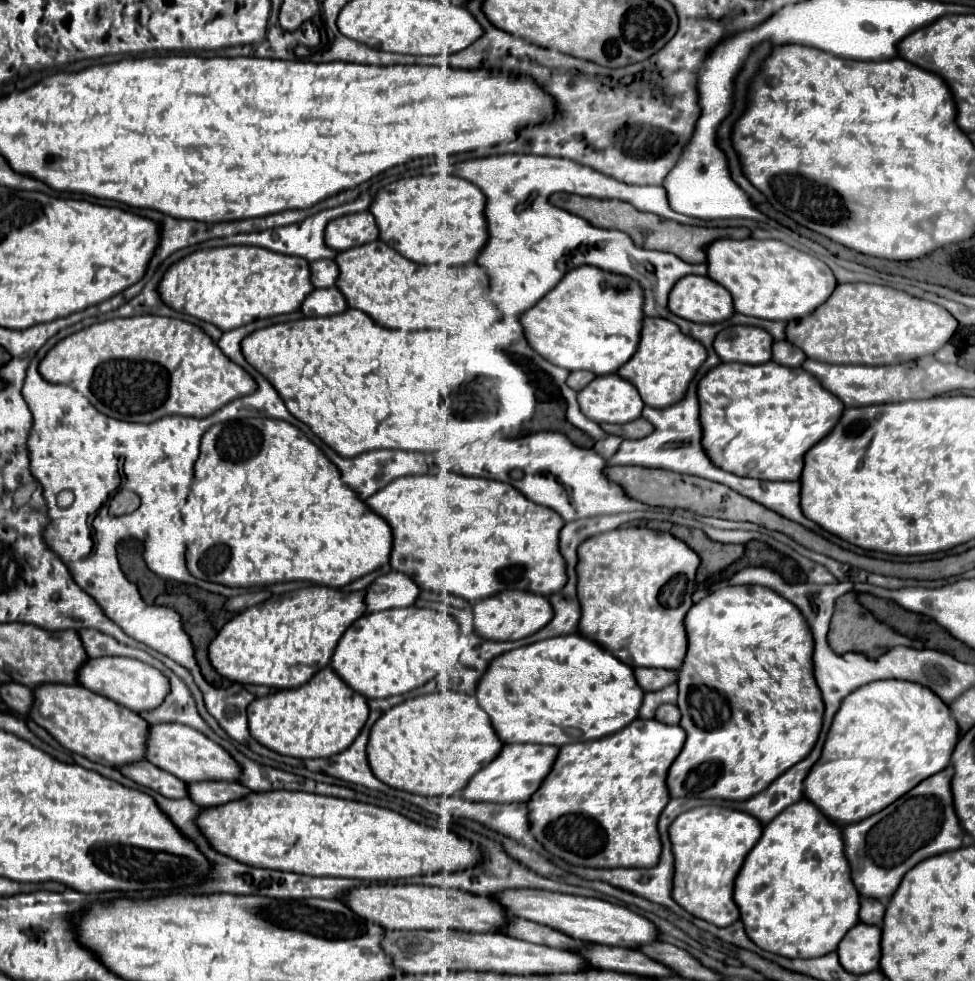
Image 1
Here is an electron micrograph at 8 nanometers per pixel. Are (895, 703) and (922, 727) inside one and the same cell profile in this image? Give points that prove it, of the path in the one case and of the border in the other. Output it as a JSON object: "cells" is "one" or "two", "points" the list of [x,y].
{"cells":"one","points":[[904,709]]}

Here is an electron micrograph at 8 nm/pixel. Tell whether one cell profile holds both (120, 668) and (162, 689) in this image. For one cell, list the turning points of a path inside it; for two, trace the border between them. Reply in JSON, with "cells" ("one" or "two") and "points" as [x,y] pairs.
{"cells":"one","points":[[143,672]]}

